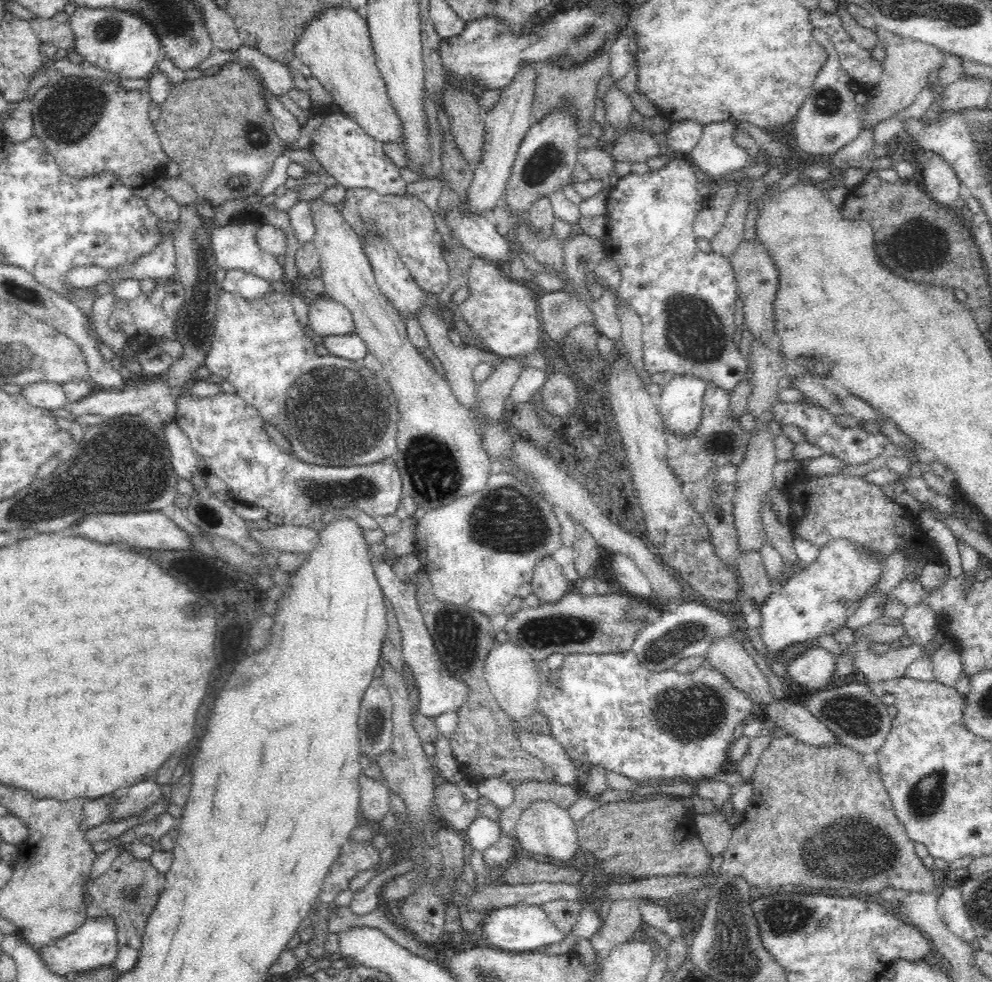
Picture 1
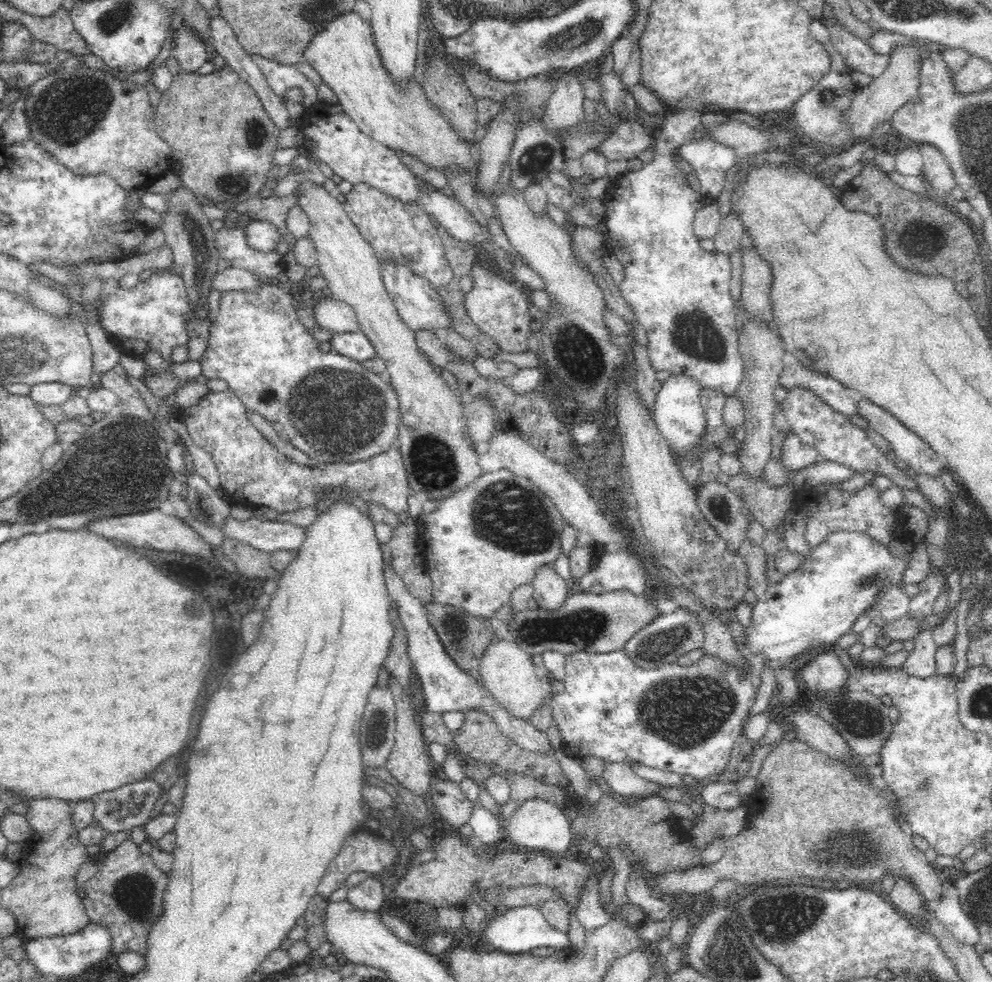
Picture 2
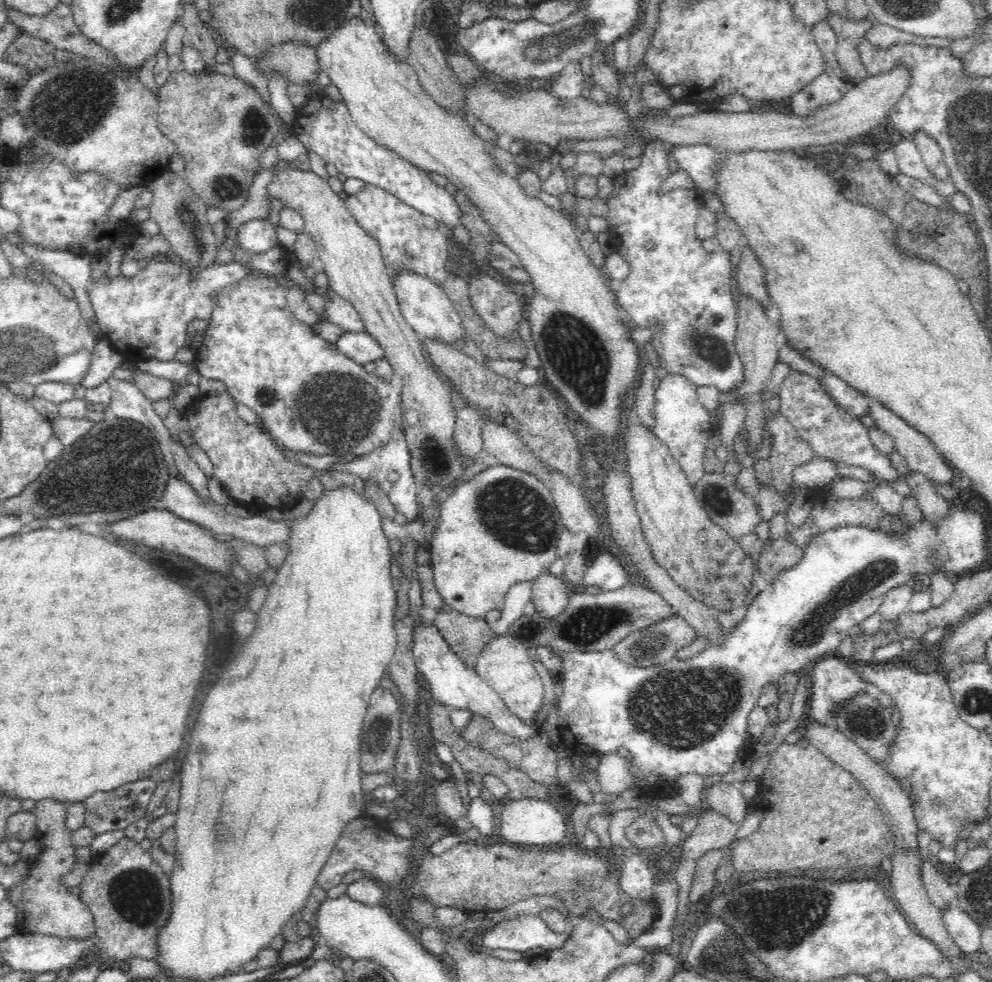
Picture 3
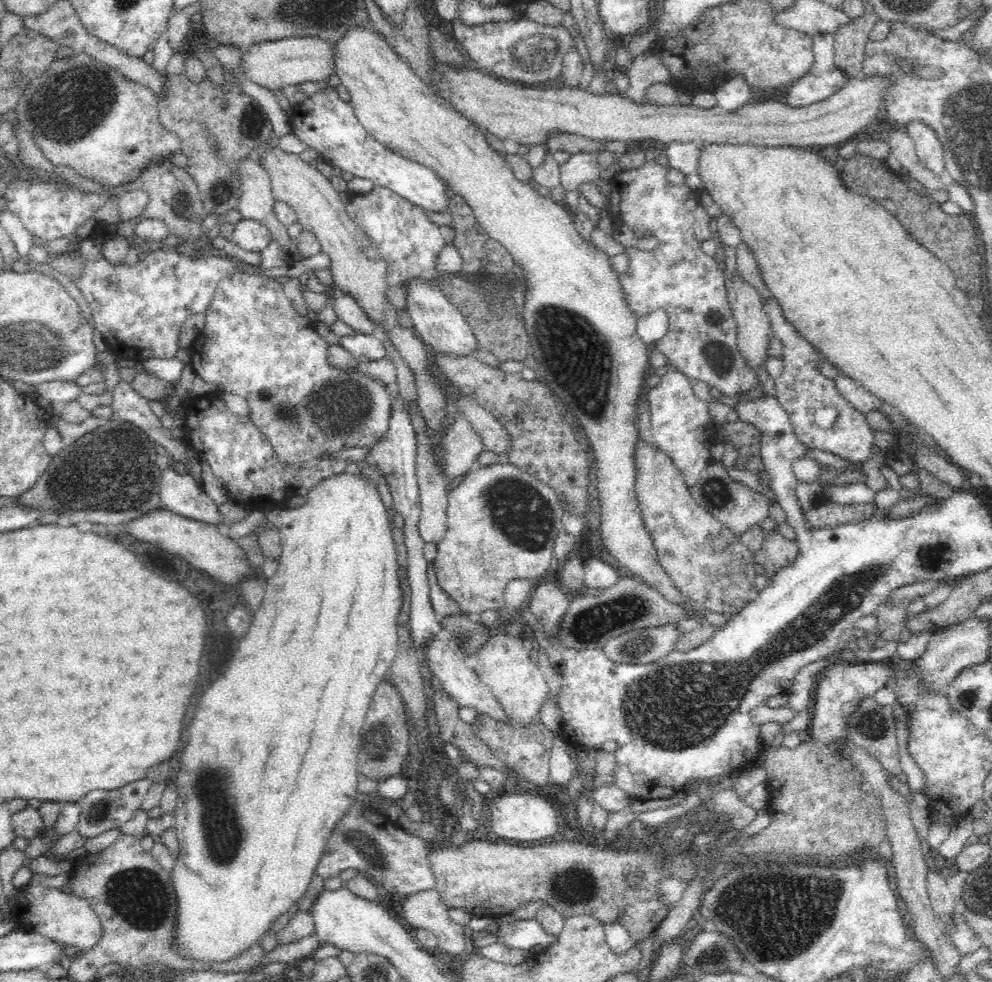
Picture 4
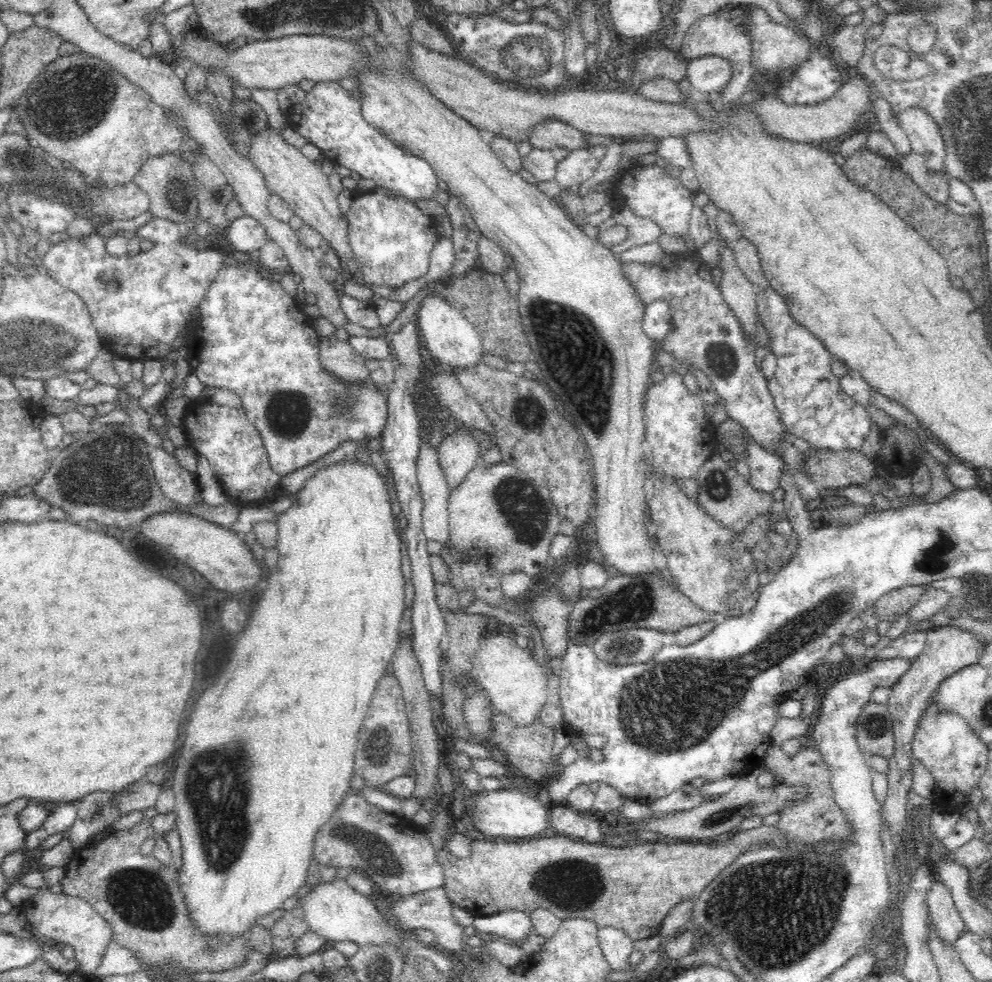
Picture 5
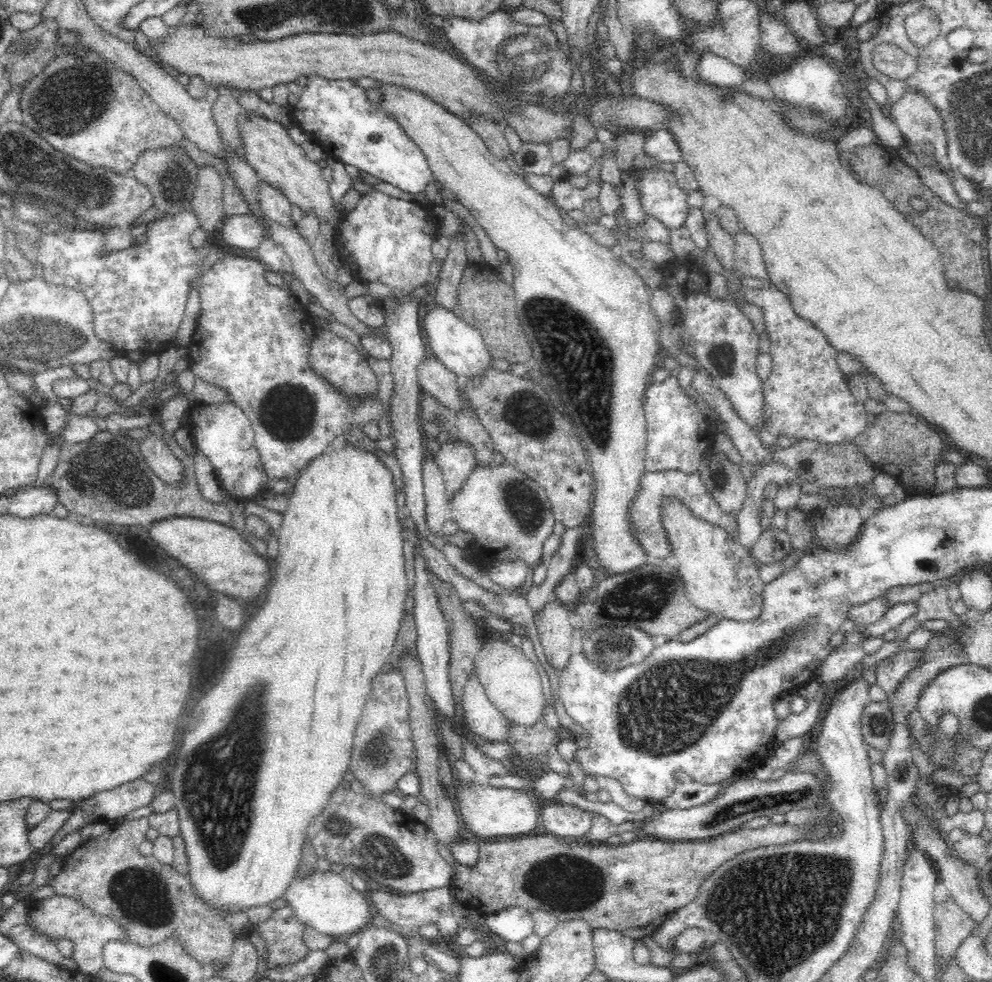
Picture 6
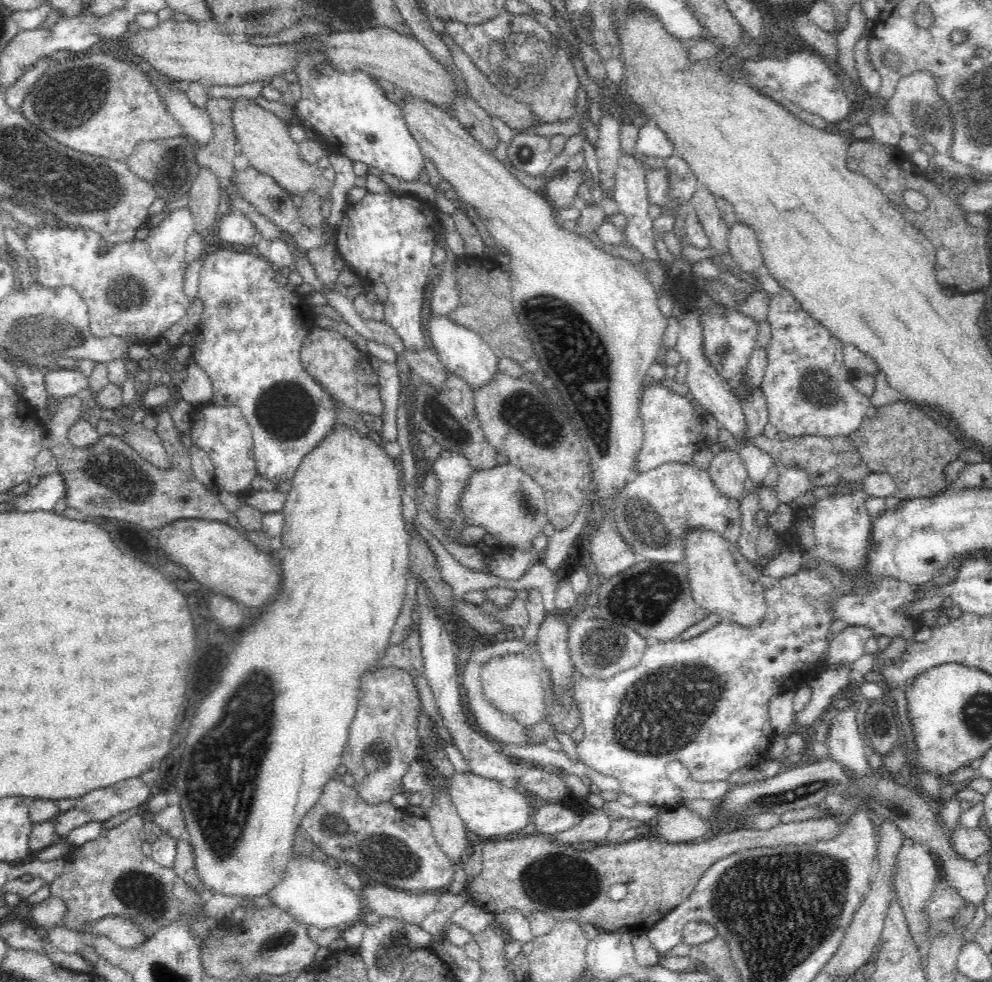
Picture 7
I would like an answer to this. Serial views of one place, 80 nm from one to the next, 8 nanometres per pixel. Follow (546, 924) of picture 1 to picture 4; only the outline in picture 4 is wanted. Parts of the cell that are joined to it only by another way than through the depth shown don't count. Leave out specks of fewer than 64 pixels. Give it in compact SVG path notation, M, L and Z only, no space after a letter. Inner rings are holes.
M520 919L508 923L507 925L500 925L495 934L489 933L483 938L474 940L474 946L480 948L499 942L505 944L510 948L517 948L518 950L529 950L536 947L538 950L545 950L556 942L556 935L548 934L542 929L542 925L536 919Z

